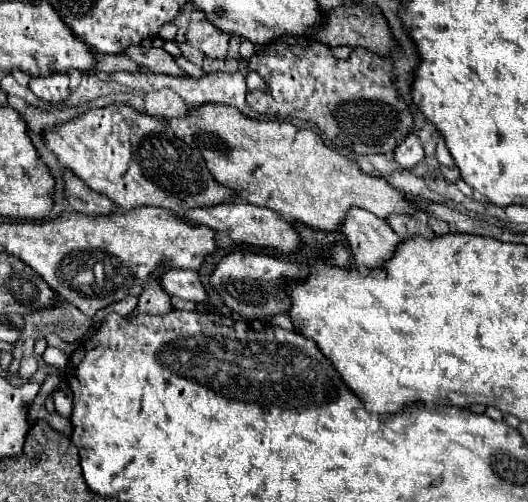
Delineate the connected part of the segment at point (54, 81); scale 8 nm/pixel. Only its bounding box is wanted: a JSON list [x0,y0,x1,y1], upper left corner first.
[28,72,68,102]

